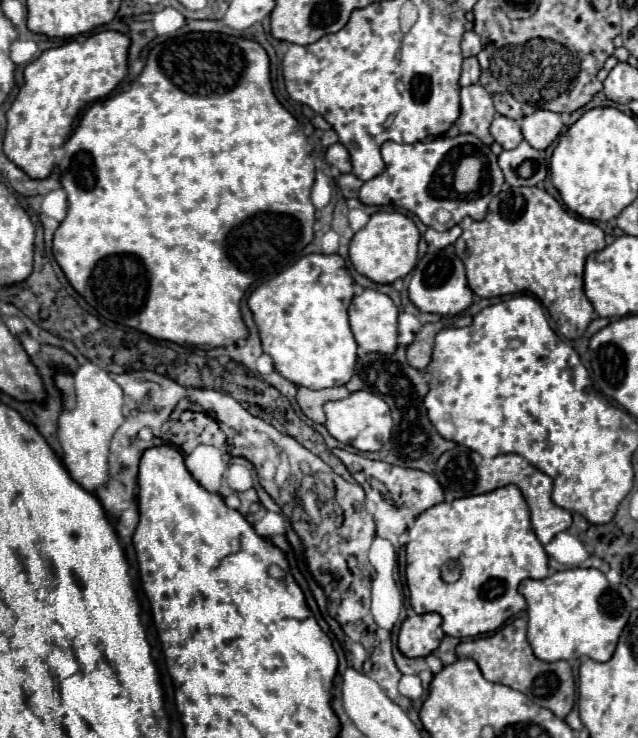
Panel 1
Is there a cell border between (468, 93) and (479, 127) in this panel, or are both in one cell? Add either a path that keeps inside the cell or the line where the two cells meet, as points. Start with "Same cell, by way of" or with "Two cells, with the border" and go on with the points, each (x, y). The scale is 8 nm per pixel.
Same cell, by way of (472, 113), (483, 124)

